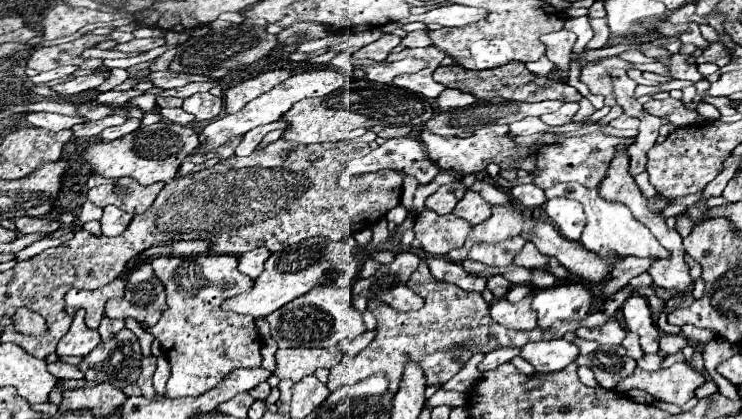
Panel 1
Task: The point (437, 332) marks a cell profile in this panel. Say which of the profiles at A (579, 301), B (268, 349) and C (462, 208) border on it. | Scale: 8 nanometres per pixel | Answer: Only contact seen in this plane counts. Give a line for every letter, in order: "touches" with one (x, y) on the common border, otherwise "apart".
A: touches (562, 320)
B: apart
C: apart

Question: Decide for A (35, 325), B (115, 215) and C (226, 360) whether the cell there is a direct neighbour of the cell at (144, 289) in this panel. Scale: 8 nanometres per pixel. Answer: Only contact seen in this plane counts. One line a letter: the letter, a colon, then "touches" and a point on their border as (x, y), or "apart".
A: apart
B: apart
C: touches (165, 294)

